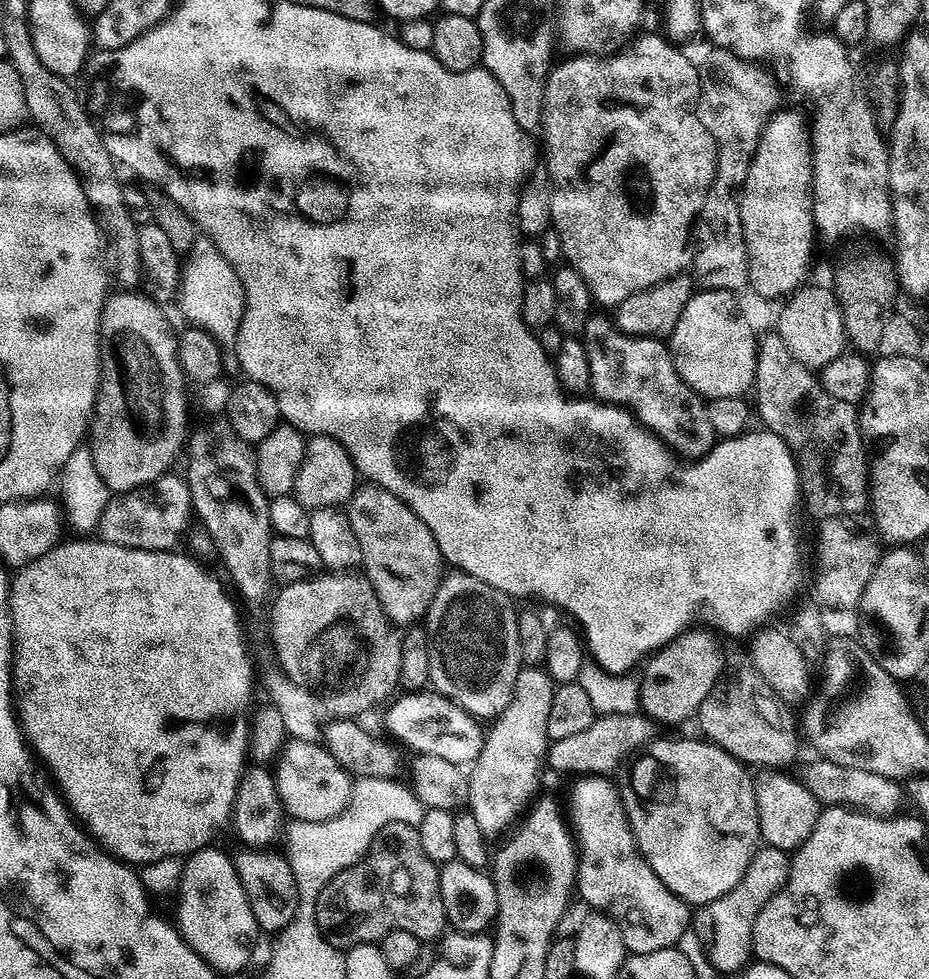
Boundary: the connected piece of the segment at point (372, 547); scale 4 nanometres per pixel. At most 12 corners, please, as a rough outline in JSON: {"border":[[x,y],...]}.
{"border":[[390,490],[346,505],[363,575],[396,626],[423,621],[446,572],[430,526]]}

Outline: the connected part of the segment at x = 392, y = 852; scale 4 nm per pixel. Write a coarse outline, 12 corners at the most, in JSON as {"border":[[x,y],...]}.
{"border":[[390,822],[316,900],[334,948],[445,935],[440,870]]}

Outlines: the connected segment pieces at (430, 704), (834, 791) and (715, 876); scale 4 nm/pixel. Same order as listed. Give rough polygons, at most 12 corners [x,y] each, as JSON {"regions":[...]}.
{"regions":[[[435,690],[387,705],[397,745],[471,765],[484,745],[481,721],[447,720]],[[815,759],[798,776],[822,806],[892,818],[905,789],[870,770]],[[649,740],[622,783],[636,844],[689,906],[761,843],[749,769]]]}

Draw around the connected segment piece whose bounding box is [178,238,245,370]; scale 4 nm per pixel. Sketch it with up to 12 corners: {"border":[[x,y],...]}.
{"border":[[211,240],[178,277],[187,323],[209,332],[235,369],[244,287]]}

